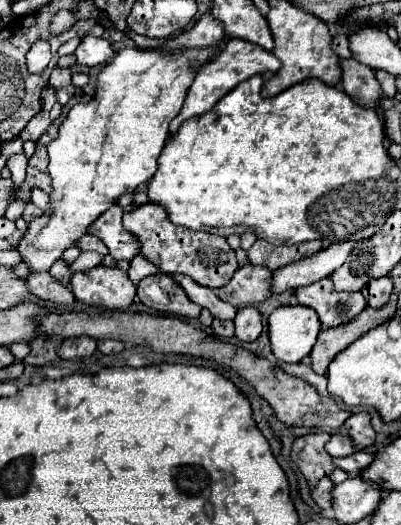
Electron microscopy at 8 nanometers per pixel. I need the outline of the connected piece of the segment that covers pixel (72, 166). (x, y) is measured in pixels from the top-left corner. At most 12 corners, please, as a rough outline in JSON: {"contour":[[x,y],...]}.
{"contour":[[122,48],[48,144],[50,270],[156,168],[196,68],[224,48]]}

